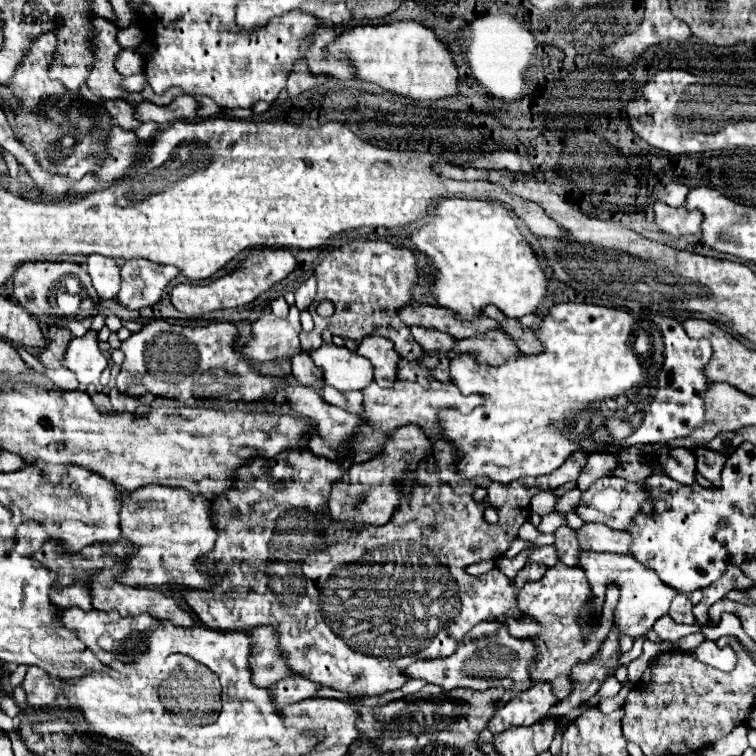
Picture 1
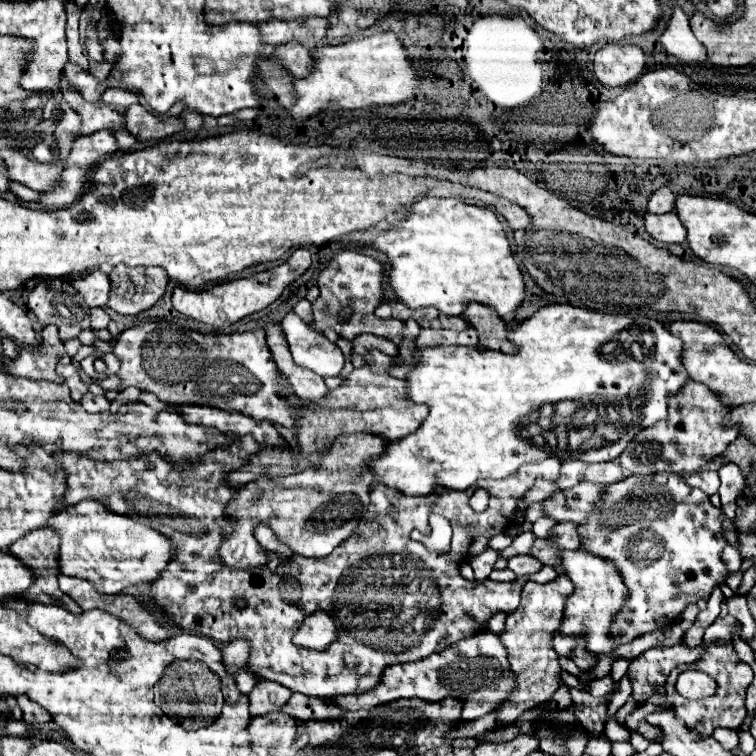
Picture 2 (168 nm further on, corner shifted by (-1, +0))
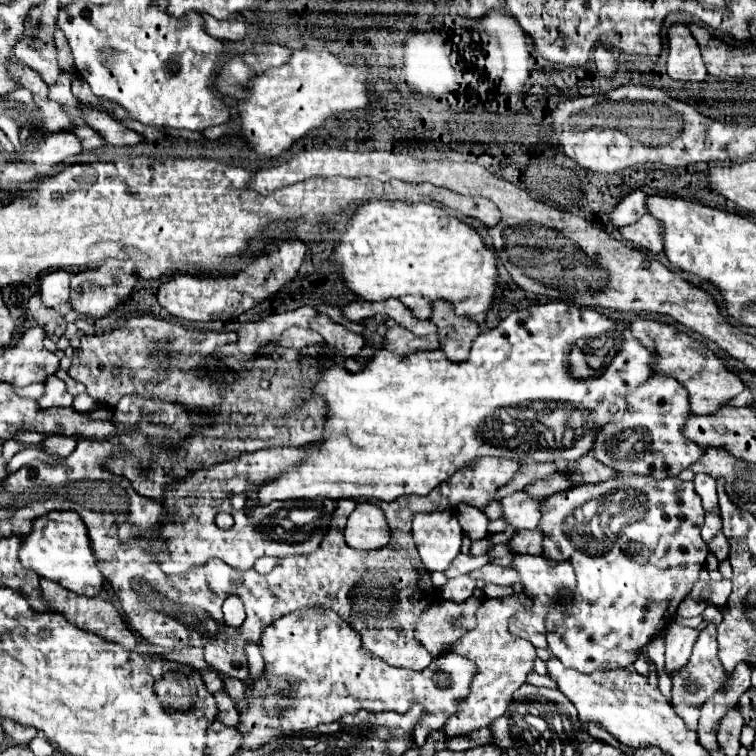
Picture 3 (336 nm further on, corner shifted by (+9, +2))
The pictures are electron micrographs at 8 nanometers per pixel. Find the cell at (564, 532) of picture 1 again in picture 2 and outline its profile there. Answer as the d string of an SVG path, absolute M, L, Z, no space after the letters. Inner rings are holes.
M538 538L530 550L530 556L534 556L544 566L556 566L560 560L558 552L560 552L560 548L556 548L556 544L552 544L552 540Z

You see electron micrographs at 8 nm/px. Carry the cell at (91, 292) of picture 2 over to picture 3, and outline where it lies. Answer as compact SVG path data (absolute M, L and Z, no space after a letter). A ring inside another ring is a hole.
M56 270L44 276L40 294L46 306L54 310L62 310L62 306L70 300L70 278L72 274L66 270Z

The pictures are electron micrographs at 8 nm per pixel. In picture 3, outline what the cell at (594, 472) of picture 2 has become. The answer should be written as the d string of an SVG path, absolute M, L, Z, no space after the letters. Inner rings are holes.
M556 472L552 476L544 478L544 480L538 480L538 482L530 484L530 486L526 486L524 490L530 492L532 496L540 496L540 494L542 496L552 496L552 494L560 494L560 492L570 490L570 488L572 488L572 484L568 482L568 476L562 474L562 472Z

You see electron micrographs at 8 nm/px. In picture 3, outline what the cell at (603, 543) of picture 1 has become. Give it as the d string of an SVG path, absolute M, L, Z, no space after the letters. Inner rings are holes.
M516 530L510 548L518 550L518 554L542 554L542 530Z

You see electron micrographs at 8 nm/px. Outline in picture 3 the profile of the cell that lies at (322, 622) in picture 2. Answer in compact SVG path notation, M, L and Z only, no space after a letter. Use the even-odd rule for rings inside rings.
M302 608L292 614L282 616L274 624L270 624L262 634L262 656L266 662L266 670L262 680L258 680L252 688L252 698L248 702L240 702L240 724L238 728L244 734L244 748L258 748L266 742L278 738L280 734L292 734L300 730L312 730L318 724L328 724L340 720L346 714L356 714L358 710L404 710L404 704L422 702L426 714L438 718L422 718L422 722L414 730L414 746L422 746L430 732L440 730L444 720L458 710L458 702L470 694L470 682L474 676L474 662L470 658L462 658L462 654L454 654L452 650L442 652L432 660L426 670L408 670L408 668L394 668L382 660L364 656L360 650L360 634L350 628L346 620L326 608Z

